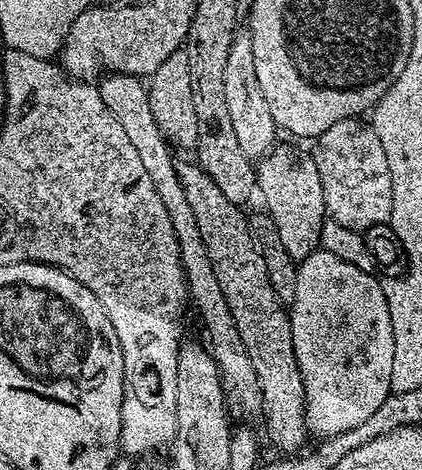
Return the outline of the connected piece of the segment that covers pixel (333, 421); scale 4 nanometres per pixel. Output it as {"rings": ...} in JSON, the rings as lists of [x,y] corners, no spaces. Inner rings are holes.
{"rings":[[[321,249],[313,251],[307,259],[298,263],[298,276],[296,277],[296,293],[294,294],[293,303],[289,304],[288,314],[290,317],[290,328],[292,329],[292,345],[296,349],[296,365],[300,367],[300,377],[304,381],[304,393],[306,394],[306,429],[311,436],[315,435],[315,440],[321,441],[328,437],[336,437],[336,433],[348,433],[348,429],[356,429],[356,425],[364,425],[364,421],[368,421],[368,417],[372,417],[372,413],[376,413],[376,409],[380,409],[380,405],[384,405],[386,398],[392,394],[390,390],[390,382],[392,381],[392,357],[394,356],[394,334],[392,333],[392,317],[388,313],[388,301],[386,294],[379,280],[374,280],[375,276],[365,272],[364,269],[358,269],[356,265],[349,264],[348,261],[342,261],[338,257],[334,257],[332,253]]]}

